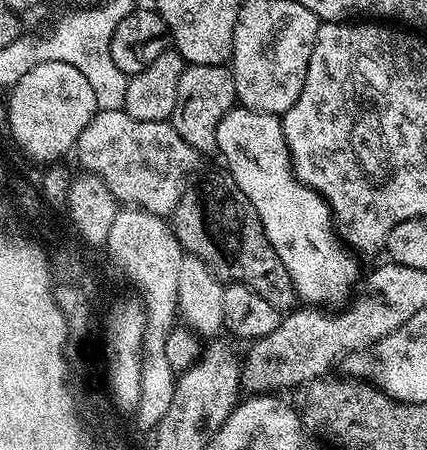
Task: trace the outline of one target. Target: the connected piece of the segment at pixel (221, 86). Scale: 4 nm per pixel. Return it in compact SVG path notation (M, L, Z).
M187 65L186 71L180 76L180 88L176 88L176 108L168 121L199 155L213 155L218 149L216 128L220 128L220 120L224 120L226 113L234 109L237 102L236 80L229 65Z

